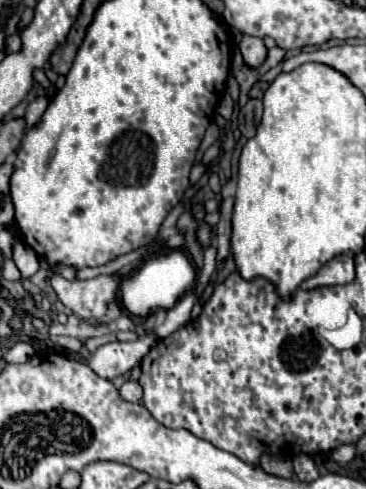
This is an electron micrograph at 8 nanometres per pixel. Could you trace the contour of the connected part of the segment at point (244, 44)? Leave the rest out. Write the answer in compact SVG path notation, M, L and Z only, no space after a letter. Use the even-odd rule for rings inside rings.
M251 35L241 37L239 51L241 51L241 57L243 57L245 65L249 65L249 67L259 67L267 57L267 49L263 45L263 39L251 37Z

